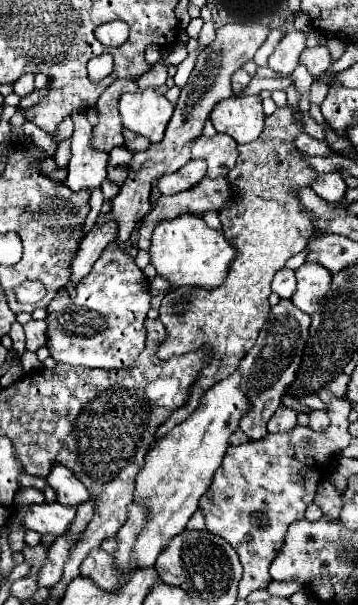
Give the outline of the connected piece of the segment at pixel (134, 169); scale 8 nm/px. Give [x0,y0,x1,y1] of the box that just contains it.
[112,24,270,242]

